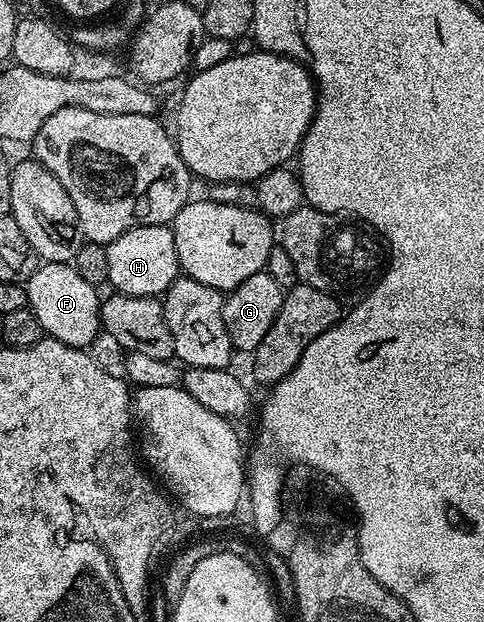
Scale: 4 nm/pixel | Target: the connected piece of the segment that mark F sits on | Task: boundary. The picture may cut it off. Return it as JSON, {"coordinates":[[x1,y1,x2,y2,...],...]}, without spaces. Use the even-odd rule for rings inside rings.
{"coordinates":[[41,263,37,267,36,273,27,280,26,287,28,289,28,307,31,308,32,313,36,315,38,322,51,339,66,342,66,346,87,349,92,346,88,344,95,342,96,335,101,335,100,306,102,300,101,297,96,297,97,285,86,282,86,278,82,278,82,274,78,274,78,270,73,268,71,263]]}

